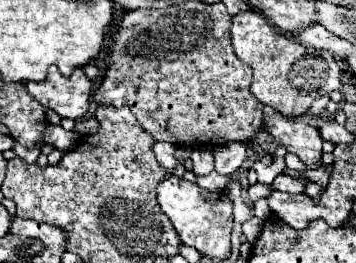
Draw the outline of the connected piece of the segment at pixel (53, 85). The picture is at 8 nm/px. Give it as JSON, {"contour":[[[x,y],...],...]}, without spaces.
{"contour":[[[50,67],[44,83],[26,83],[28,93],[38,99],[46,109],[56,111],[60,117],[80,119],[90,107],[92,81],[78,67],[70,77],[60,75],[58,67]]]}

